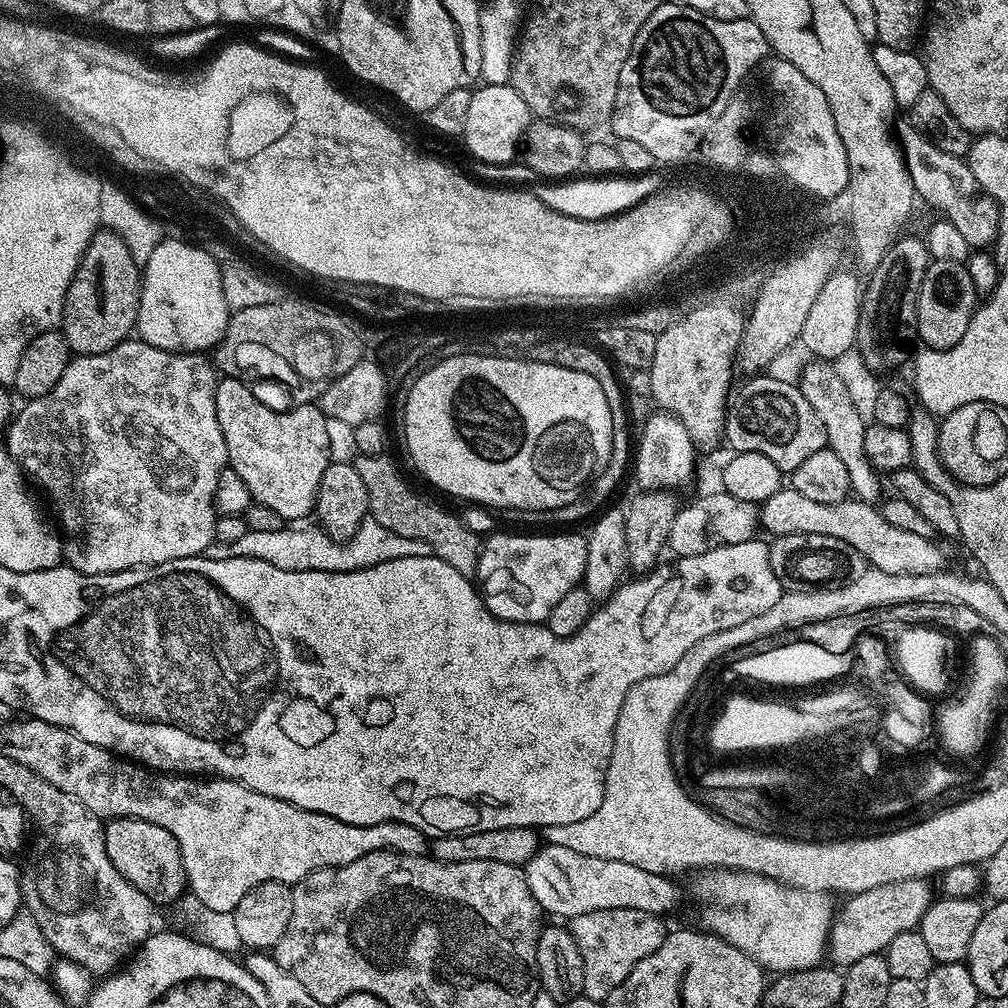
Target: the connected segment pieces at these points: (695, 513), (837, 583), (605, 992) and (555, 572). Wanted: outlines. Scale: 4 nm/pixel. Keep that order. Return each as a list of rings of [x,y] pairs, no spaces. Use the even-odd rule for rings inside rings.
[[[717,490],[709,496],[700,496],[683,505],[680,513],[674,518],[674,526],[670,526],[670,534],[666,545],[673,557],[697,556],[706,554],[715,548],[730,546],[738,542],[753,539],[758,532],[758,508],[750,502],[742,502],[742,498],[734,498],[729,492]]]
[[[826,534],[777,536],[768,544],[768,553],[774,578],[778,578],[781,589],[786,592],[838,590],[862,578],[862,574],[870,566],[862,558],[862,554],[854,550],[854,546],[849,546],[838,538],[826,538]]]
[[[594,910],[590,914],[578,914],[571,917],[570,931],[572,937],[578,942],[578,950],[582,950],[582,966],[584,967],[584,996],[590,1000],[601,1002],[608,999],[608,995],[616,989],[642,962],[642,958],[650,958],[658,946],[662,946],[666,935],[665,921],[646,910]]]
[[[564,530],[561,536],[524,536],[528,534],[516,534],[520,536],[492,536],[489,540],[483,541],[480,557],[476,563],[475,579],[478,581],[478,591],[484,598],[484,605],[490,610],[490,614],[494,614],[500,620],[509,620],[510,622],[518,622],[519,624],[544,624],[547,621],[550,610],[554,610],[554,606],[558,606],[560,599],[566,594],[570,594],[572,588],[577,587],[584,579],[584,571],[586,570],[586,546],[587,539],[583,535],[572,532],[576,530]]]

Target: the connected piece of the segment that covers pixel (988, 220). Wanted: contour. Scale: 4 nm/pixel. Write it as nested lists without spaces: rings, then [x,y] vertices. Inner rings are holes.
[[[911,119],[897,123],[894,128],[899,145],[903,149],[905,165],[912,179],[917,197],[925,200],[932,208],[937,208],[939,215],[948,220],[966,237],[969,249],[984,250],[995,245],[998,234],[998,206],[994,198],[990,198],[980,190],[970,166],[961,157],[946,154],[946,150],[938,150],[916,127]]]

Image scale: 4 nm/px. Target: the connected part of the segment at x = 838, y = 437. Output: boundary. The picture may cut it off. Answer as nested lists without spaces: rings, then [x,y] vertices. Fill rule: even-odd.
[[[813,359],[811,363],[800,372],[799,390],[806,398],[806,402],[814,406],[814,414],[822,418],[822,426],[826,426],[827,447],[832,448],[834,454],[838,454],[838,458],[842,458],[842,463],[846,465],[846,470],[850,474],[851,495],[857,500],[865,500],[868,504],[876,504],[881,499],[881,477],[864,453],[866,420],[860,417],[860,408],[856,405],[848,384],[832,369],[835,367],[831,363],[817,359]]]

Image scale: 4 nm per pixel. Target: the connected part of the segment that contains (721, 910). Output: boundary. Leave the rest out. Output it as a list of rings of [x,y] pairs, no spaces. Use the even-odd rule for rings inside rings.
[[[708,870],[703,876],[705,908],[700,912],[700,920],[704,923],[701,925],[718,938],[730,942],[730,946],[738,946],[738,950],[754,958],[761,968],[772,974],[783,974],[817,967],[825,959],[828,932],[834,919],[834,904],[832,908],[828,901],[831,899],[825,893],[791,888],[789,884],[753,872]]]

